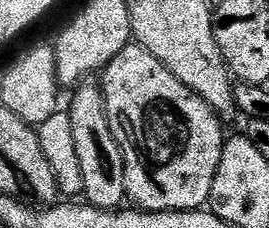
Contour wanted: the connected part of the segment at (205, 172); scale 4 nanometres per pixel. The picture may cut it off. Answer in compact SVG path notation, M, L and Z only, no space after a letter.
M129 45L124 47L120 53L108 63L102 72L102 92L104 97L104 111L110 125L110 133L114 133L114 141L118 141L118 145L122 149L122 161L124 162L124 180L126 181L126 189L128 190L127 198L133 199L135 206L141 211L199 211L208 203L210 197L210 189L214 185L214 173L218 173L218 161L222 161L222 149L226 132L220 128L221 116L212 110L210 105L206 105L206 101L202 101L202 97L198 97L186 85L182 85L182 81L178 81L178 77L174 77L174 73L170 73L170 69L166 69L162 65L162 61L158 61L154 57L154 53L150 53L145 47L139 45Z

